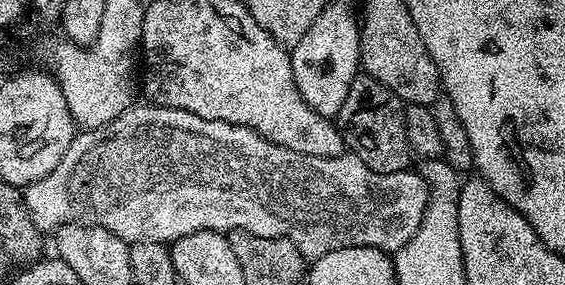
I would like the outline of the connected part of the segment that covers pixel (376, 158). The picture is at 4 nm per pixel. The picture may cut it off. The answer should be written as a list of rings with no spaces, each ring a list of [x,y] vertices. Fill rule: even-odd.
[[[363,72],[357,73],[356,79],[350,84],[350,92],[346,92],[346,100],[338,115],[340,134],[344,137],[345,147],[351,153],[358,155],[362,164],[366,164],[374,172],[393,174],[399,170],[409,169],[413,165],[411,162],[414,162],[414,155],[406,140],[404,127],[405,105],[401,98],[394,96],[394,92],[390,92],[390,88],[386,88],[386,84],[378,84],[378,80]]]

